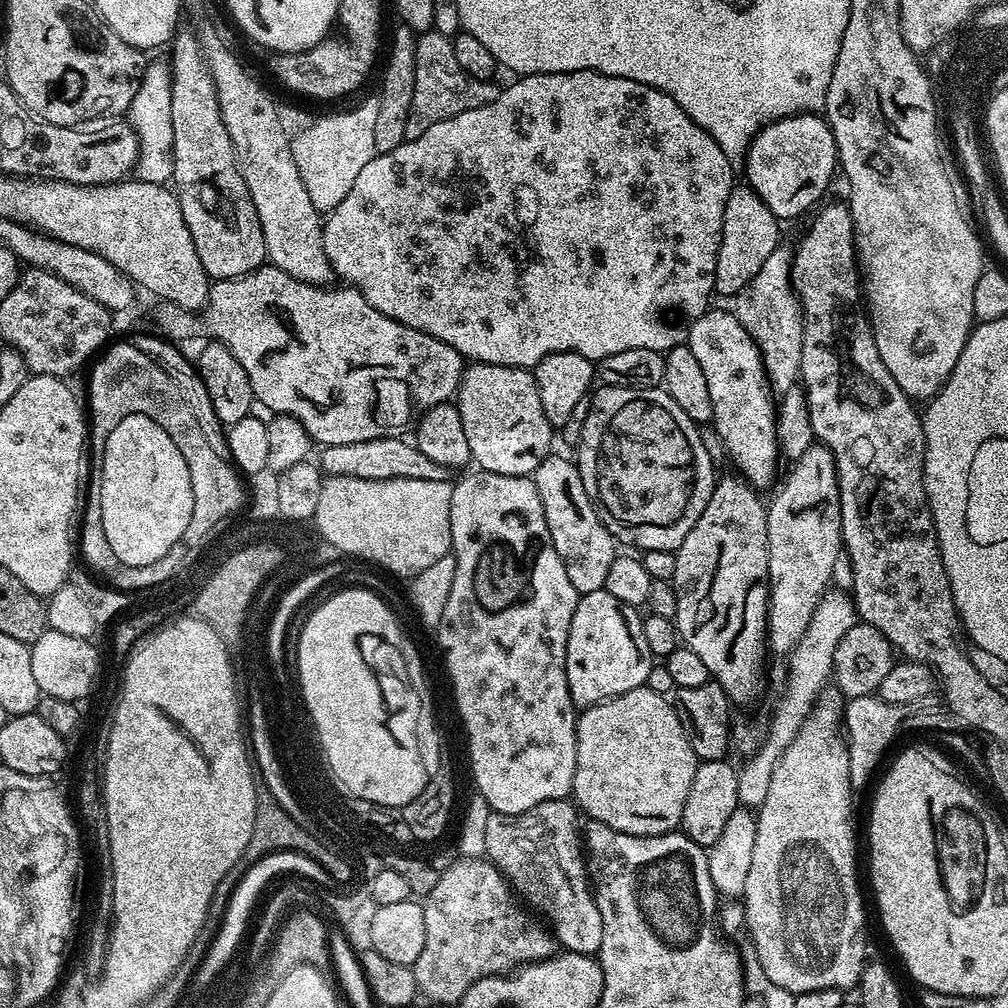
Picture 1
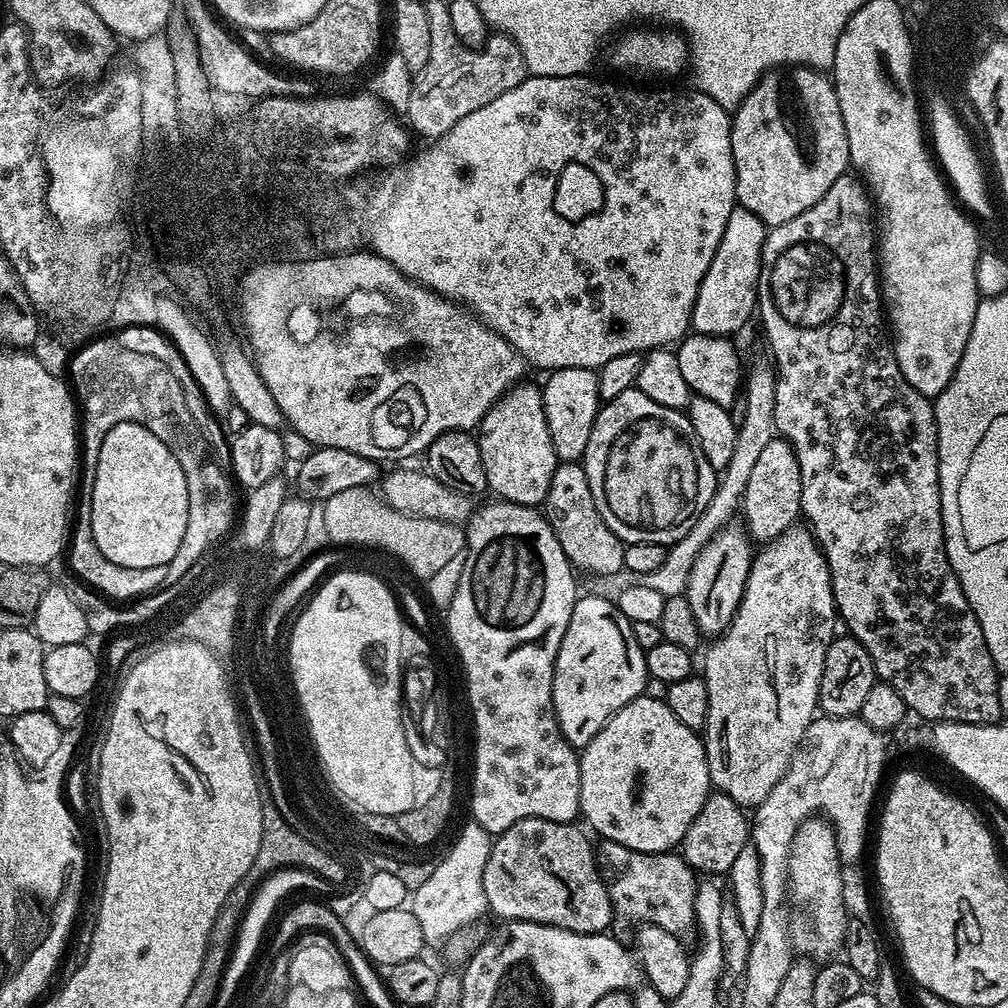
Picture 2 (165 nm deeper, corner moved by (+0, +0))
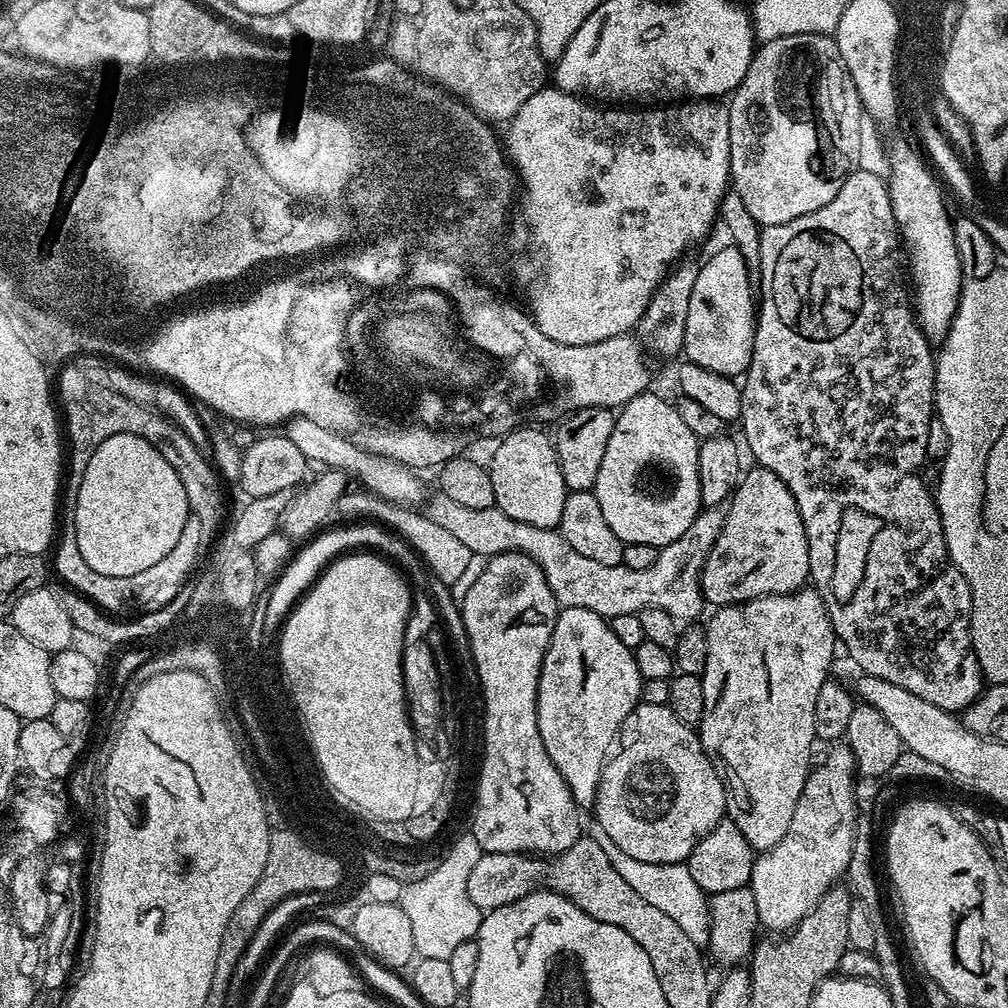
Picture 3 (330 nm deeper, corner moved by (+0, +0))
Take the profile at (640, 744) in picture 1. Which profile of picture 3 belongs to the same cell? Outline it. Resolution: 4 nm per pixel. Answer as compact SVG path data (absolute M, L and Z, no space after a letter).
M641 702L626 718L618 740L619 747L605 763L600 775L594 819L602 824L607 837L623 853L639 861L685 863L694 846L702 842L702 838L706 838L706 834L710 834L710 830L714 830L714 826L718 826L718 822L726 816L724 783L704 753L697 729L693 725L678 722L667 704L650 706Z

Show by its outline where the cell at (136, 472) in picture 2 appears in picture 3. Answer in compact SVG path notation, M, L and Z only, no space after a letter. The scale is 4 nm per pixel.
M115 432L106 438L106 442L98 446L98 450L94 450L94 454L86 462L86 474L82 474L82 486L78 486L76 495L76 510L71 513L70 519L76 527L78 550L82 550L82 558L86 558L86 566L90 566L90 570L98 570L98 574L106 574L110 578L130 578L130 574L150 570L150 566L162 562L162 558L166 558L166 554L174 550L174 542L178 542L178 537L182 535L182 526L186 526L189 515L186 490L182 486L182 478L174 474L174 466L170 466L170 462L166 462L166 458L162 458L159 450L146 438L133 432Z

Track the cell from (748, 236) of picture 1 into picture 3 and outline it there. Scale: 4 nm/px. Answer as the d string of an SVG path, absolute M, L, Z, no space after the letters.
M733 246L718 249L705 264L699 265L691 291L683 349L687 363L714 370L714 374L743 377L754 350L757 319L754 290L746 274L742 254Z

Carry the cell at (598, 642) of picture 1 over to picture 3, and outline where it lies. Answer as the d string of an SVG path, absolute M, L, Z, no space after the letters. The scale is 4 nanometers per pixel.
M565 608L557 615L544 661L540 664L536 717L542 746L546 746L546 754L550 754L550 762L554 762L558 774L566 778L566 786L570 786L572 801L577 806L595 805L600 775L617 743L620 728L641 703L641 683L632 649L622 646L605 617L585 608Z

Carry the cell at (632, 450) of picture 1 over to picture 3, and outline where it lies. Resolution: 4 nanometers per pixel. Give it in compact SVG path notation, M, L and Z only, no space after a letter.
M649 390L643 392L641 396L635 396L631 402L615 413L614 430L610 430L610 442L606 442L606 454L602 454L602 466L598 466L598 478L594 491L598 498L598 506L602 506L602 515L606 517L606 523L609 524L610 530L614 530L614 534L618 534L618 538L623 544L646 542L646 546L662 549L670 542L674 542L674 538L682 538L682 533L689 528L690 522L694 522L694 518L700 513L702 507L700 503L700 483L698 482L700 440L686 427L686 422L682 422L682 418L678 418L675 403L669 402L667 404L662 397L655 396L654 392Z

